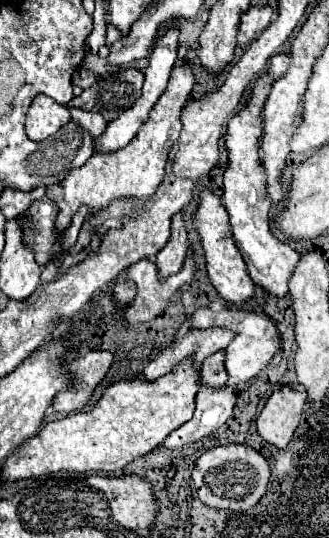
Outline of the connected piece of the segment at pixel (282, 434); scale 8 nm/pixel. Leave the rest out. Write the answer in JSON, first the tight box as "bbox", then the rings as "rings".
{"bbox":[257,386,305,448],"rings":[[[283,386],[281,390],[273,392],[257,418],[259,436],[277,448],[285,448],[291,442],[305,408],[305,390]]]}

